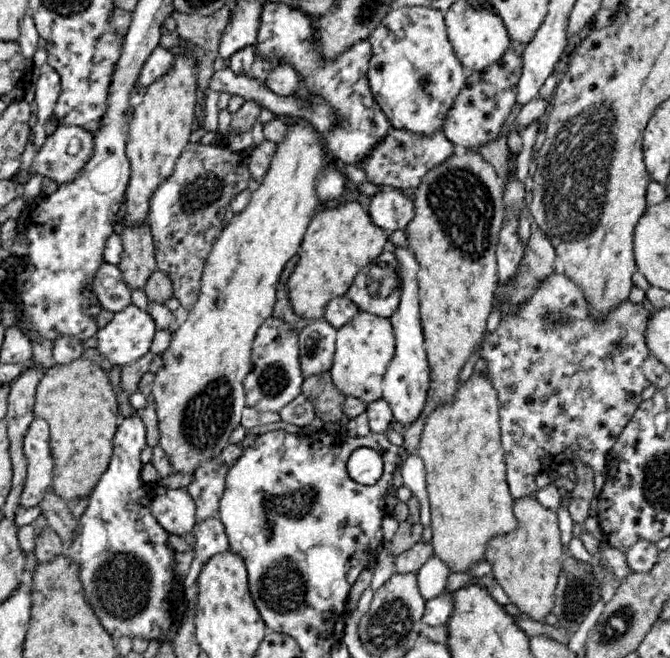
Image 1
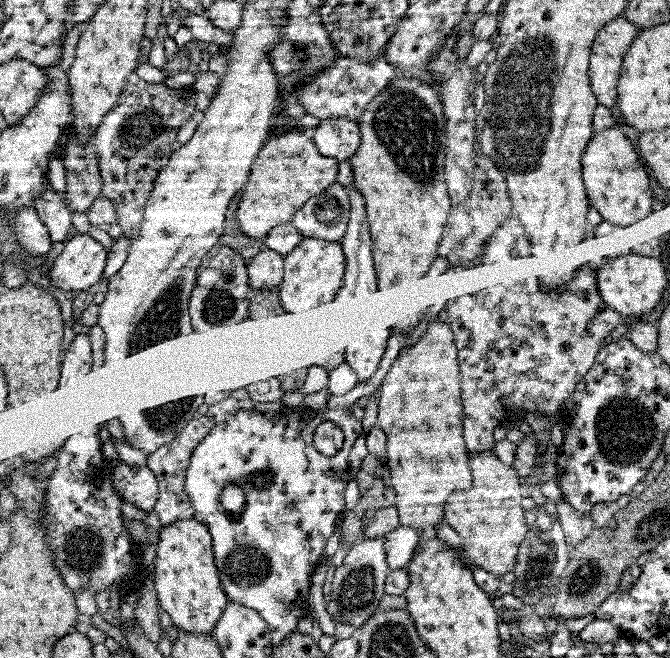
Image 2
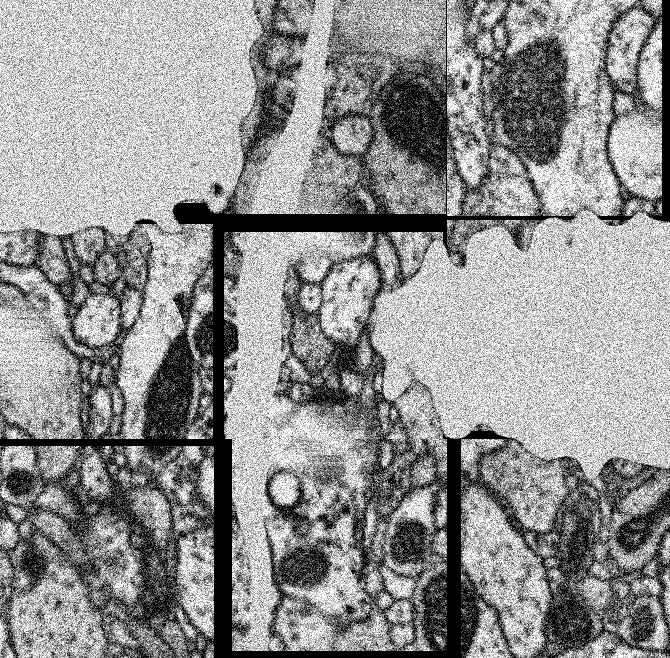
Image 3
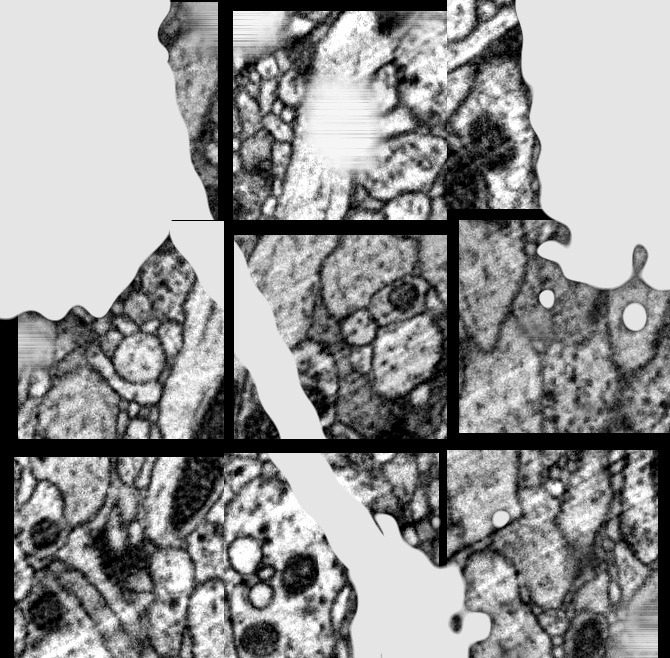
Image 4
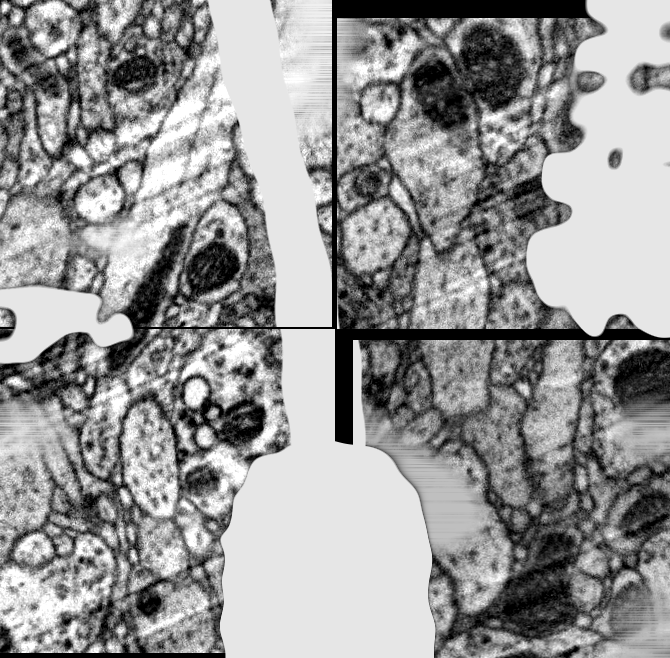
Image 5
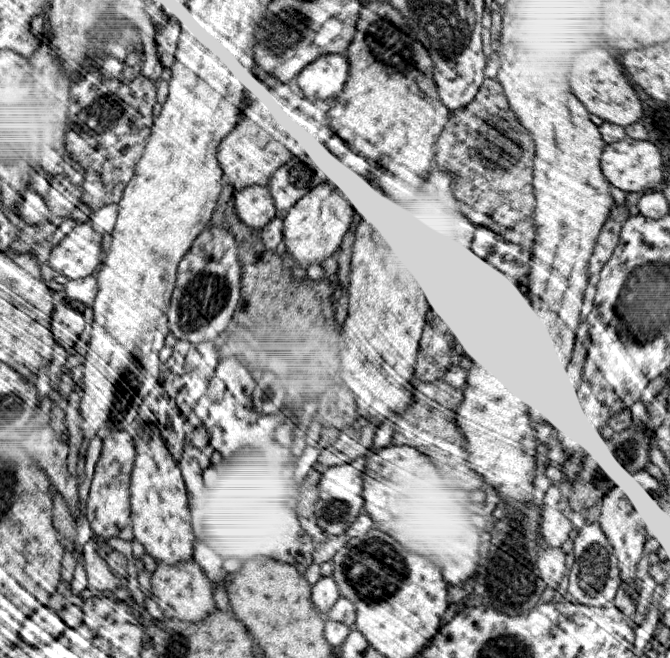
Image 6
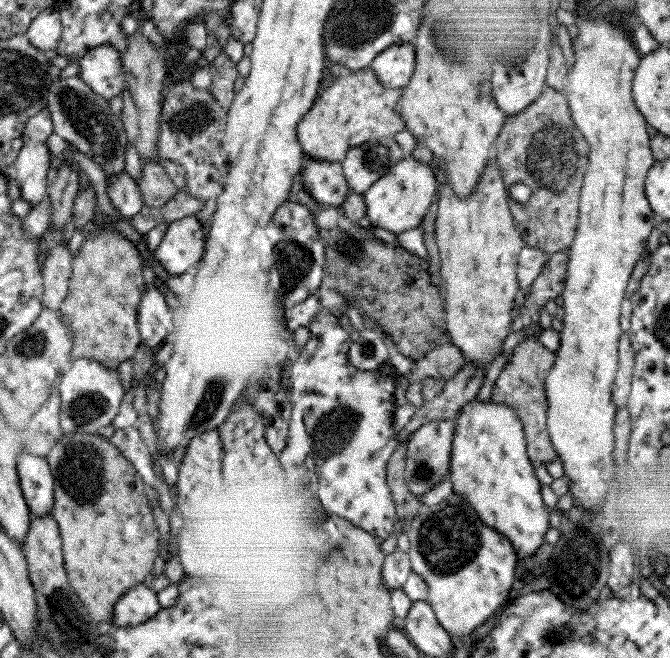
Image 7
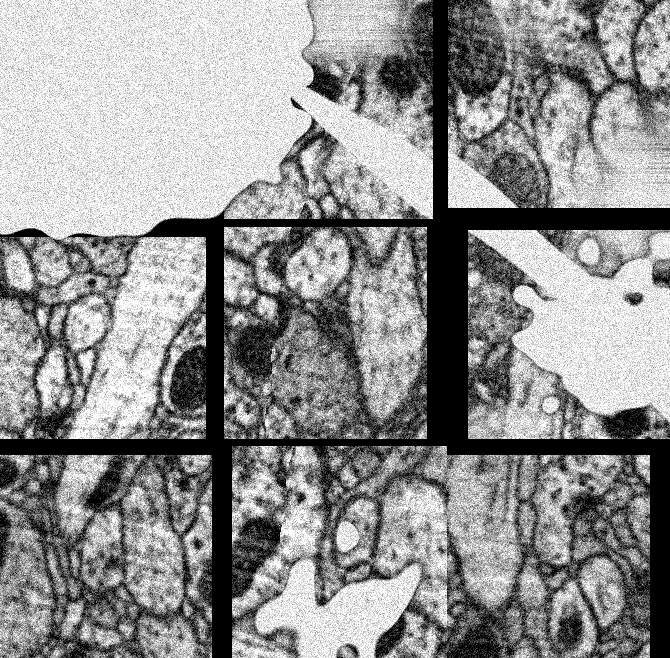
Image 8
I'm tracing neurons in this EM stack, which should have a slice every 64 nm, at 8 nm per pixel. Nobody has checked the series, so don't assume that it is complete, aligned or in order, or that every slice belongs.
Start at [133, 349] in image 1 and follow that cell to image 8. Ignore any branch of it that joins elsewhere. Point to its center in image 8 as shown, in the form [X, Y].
[89, 319]

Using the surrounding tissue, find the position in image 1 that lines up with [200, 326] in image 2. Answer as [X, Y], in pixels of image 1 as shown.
[254, 403]

